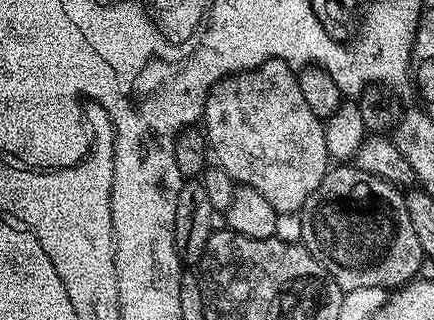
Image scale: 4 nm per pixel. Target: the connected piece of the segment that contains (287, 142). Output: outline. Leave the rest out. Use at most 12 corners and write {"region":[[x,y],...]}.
{"region":[[281,59],[203,110],[210,154],[277,212],[329,170],[325,123]]}

